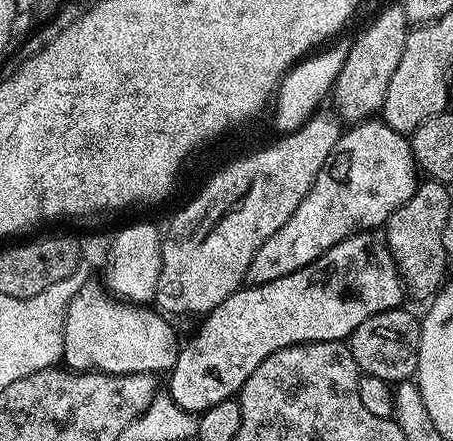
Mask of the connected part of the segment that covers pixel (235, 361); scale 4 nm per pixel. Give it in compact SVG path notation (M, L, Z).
M367 233L351 235L348 239L343 239L337 245L333 245L333 249L329 249L321 257L317 257L317 261L313 261L309 265L305 265L301 269L297 269L285 277L277 277L277 281L244 285L240 287L238 291L234 291L225 301L221 301L221 305L217 305L217 309L208 311L206 315L202 316L200 323L203 324L199 327L199 335L193 336L188 343L186 340L186 342L182 344L177 365L169 372L169 379L171 379L169 394L172 401L186 412L205 412L221 401L236 398L239 391L245 385L245 381L249 381L249 377L253 377L257 365L261 365L261 361L265 361L265 357L269 357L273 353L277 353L286 347L291 347L295 343L346 340L353 333L353 329L357 329L357 325L361 325L361 321L369 321L369 317L373 317L382 311L388 311L391 307L396 306L397 299L394 299L394 297L391 296L391 291L387 288L387 279L383 276L383 267L379 264L378 257L375 256L375 243L370 239L371 237L372 236Z

